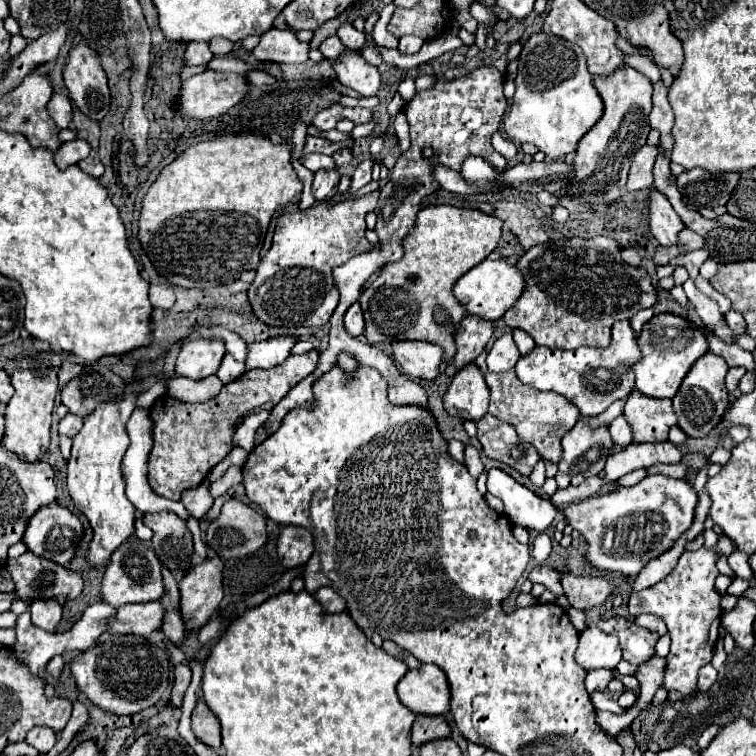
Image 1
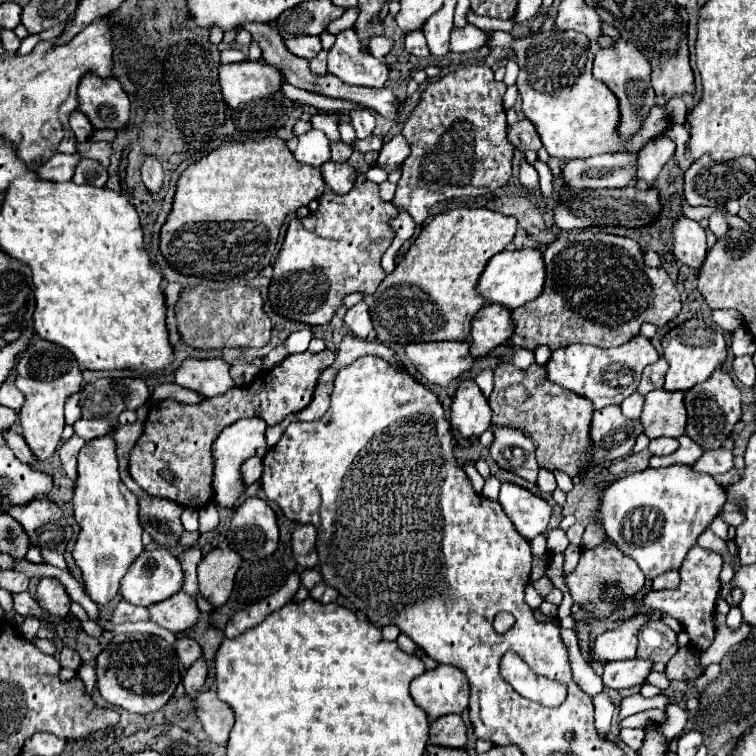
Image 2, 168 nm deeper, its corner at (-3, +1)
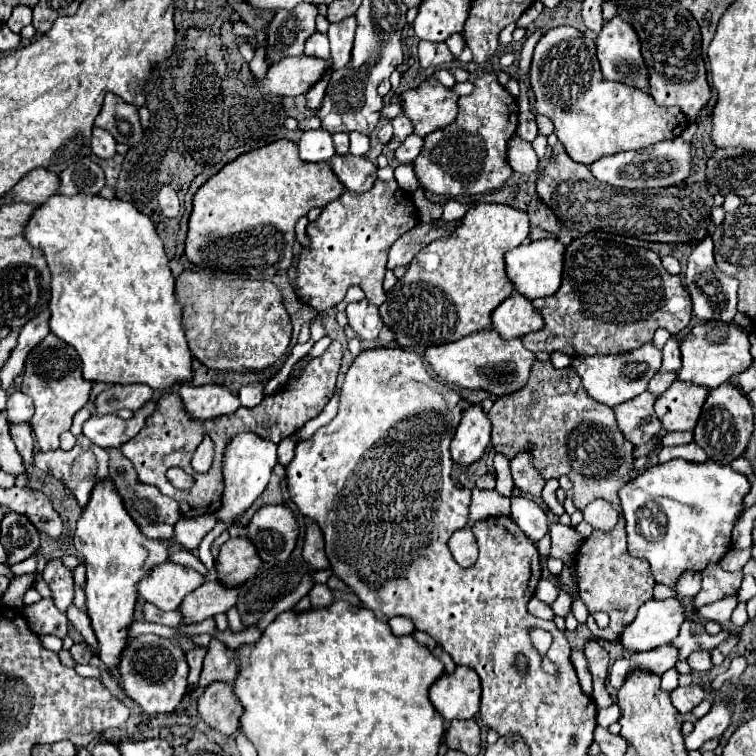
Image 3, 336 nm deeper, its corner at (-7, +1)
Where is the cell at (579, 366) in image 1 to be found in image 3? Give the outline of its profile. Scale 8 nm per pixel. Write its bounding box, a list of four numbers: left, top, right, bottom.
[570,342,662,406]

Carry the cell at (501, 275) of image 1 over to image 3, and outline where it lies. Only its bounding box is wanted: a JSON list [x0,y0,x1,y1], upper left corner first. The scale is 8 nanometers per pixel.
[506,238,566,300]

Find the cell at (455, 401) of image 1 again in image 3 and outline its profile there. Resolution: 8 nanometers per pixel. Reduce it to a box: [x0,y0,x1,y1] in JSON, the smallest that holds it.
[450,404,490,464]

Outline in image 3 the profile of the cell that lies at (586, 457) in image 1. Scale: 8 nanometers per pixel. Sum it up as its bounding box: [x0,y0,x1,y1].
[614,392,662,446]

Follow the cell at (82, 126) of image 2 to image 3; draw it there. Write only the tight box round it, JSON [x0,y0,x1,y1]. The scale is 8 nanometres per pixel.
[90,128,116,158]

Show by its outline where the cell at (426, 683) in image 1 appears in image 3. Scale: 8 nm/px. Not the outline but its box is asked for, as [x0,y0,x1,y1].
[428,666,480,720]

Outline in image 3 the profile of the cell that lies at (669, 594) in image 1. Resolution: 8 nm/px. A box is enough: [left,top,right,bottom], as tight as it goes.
[692,562,742,608]

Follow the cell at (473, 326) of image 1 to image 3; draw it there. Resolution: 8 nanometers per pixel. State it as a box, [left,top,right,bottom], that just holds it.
[492,294,540,340]

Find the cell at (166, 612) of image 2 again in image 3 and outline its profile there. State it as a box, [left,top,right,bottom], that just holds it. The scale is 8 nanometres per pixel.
[178,578,240,624]

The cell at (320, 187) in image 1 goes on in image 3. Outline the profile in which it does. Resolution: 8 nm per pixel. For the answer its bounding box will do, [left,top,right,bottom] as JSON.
[330,156,376,192]

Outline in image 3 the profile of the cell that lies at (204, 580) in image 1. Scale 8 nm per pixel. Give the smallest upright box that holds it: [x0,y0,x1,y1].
[216,538,262,588]

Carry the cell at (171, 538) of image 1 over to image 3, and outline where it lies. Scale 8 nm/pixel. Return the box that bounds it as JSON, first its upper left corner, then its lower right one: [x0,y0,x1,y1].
[110,448,180,528]

